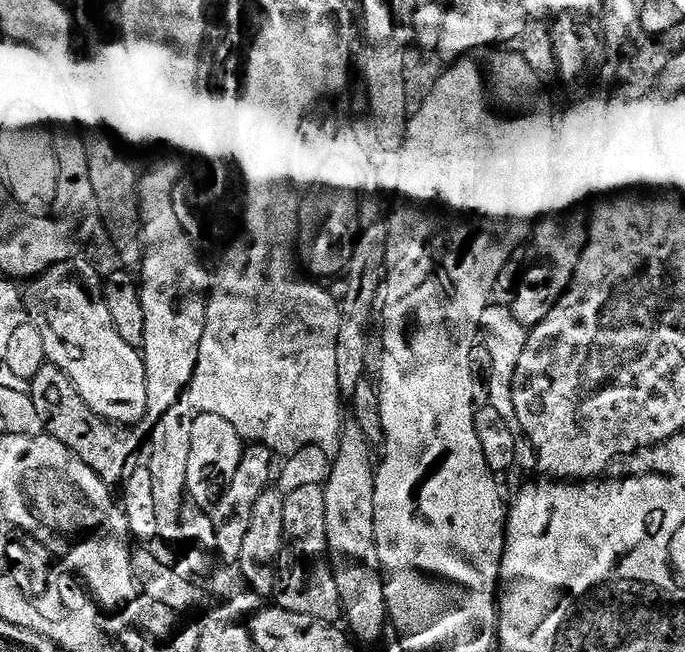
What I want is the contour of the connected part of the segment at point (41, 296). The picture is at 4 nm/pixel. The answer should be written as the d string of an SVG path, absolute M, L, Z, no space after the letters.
M73 258L54 265L53 268L47 268L46 271L41 272L39 276L35 277L34 282L23 293L24 310L27 319L34 326L38 326L38 330L42 334L42 342L46 346L46 354L48 355L48 363L61 368L65 374L70 378L70 382L74 382L74 386L78 390L78 394L82 394L82 402L86 402L86 406L90 406L90 410L94 410L94 414L98 414L102 418L111 420L113 424L126 424L129 426L139 425L139 420L142 421L147 417L148 407L146 406L146 366L144 365L143 355L137 349L132 348L124 339L118 334L118 330L114 330L114 318L110 318L110 306L106 306L104 301L104 281L102 279L102 272L99 272L94 265L88 260L80 260L81 258Z

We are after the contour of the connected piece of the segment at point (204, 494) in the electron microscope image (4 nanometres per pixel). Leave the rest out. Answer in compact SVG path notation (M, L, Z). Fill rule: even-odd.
M201 412L194 415L194 430L190 441L190 463L186 469L186 489L191 503L199 508L211 509L221 494L234 482L234 474L238 470L238 462L242 462L242 454L246 441L226 422L226 418L218 418L218 414Z

